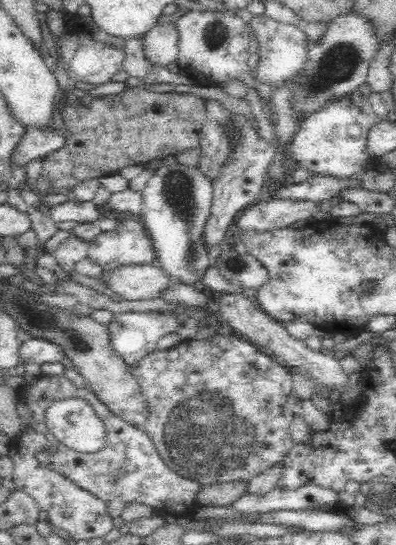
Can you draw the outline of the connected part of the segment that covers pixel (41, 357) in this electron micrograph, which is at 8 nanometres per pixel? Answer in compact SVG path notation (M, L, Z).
M27 336L26 339L21 342L19 350L19 358L24 363L34 363L42 365L44 363L60 363L68 361L68 355L66 351L42 338L32 338Z

